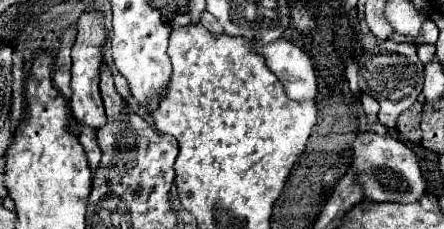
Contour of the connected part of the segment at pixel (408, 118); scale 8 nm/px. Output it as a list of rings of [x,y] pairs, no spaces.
[[[416,102],[416,104],[410,106],[406,112],[402,112],[402,116],[398,118],[396,130],[398,130],[400,134],[404,134],[410,142],[420,142],[420,140],[422,140],[420,112],[422,112],[422,104]]]

